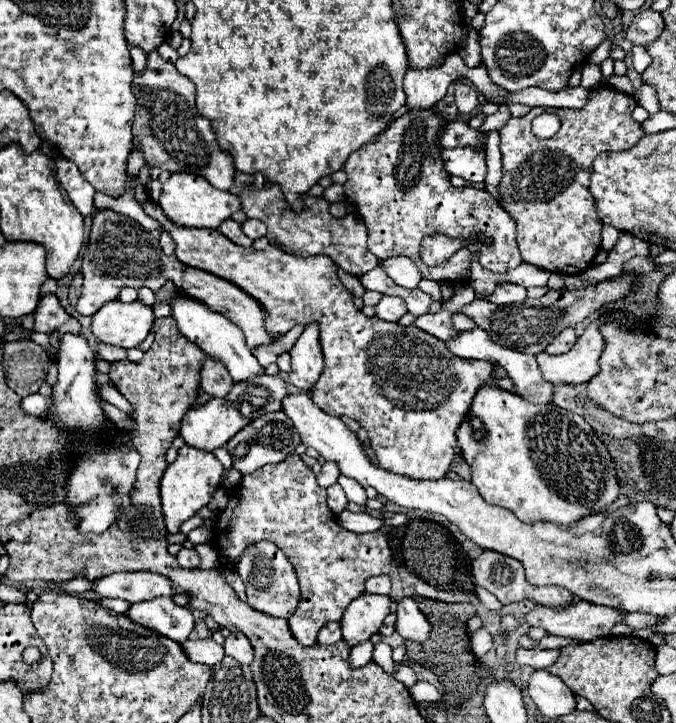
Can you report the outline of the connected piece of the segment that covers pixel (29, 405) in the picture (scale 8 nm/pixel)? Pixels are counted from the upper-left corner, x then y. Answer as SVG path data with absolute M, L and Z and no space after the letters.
M30 394L22 400L22 410L32 416L42 416L42 412L48 410L48 404L50 404L50 398L44 398L40 394Z

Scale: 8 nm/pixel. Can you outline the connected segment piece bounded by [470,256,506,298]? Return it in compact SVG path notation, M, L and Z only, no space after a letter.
M472 256L472 274L470 274L470 286L474 288L474 292L482 298L486 298L491 295L498 282L504 282L504 276L506 274L494 274L494 272L488 272L486 268L480 266L478 258Z

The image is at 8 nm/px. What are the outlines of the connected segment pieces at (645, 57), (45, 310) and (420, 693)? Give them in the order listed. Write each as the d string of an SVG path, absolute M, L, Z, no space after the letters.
M634 46L634 48L632 48L632 60L634 60L636 72L640 72L640 74L642 74L642 72L650 66L650 62L652 62L652 58L650 58L650 54L646 52L644 46Z
M44 294L34 312L34 330L44 334L50 334L52 330L58 330L60 334L80 334L80 322L60 306L56 294Z
M416 682L416 684L414 684L414 686L410 686L408 690L410 690L410 694L412 694L412 698L414 698L414 700L434 702L434 700L438 700L438 698L440 698L440 692L438 692L432 684L428 684L428 682Z

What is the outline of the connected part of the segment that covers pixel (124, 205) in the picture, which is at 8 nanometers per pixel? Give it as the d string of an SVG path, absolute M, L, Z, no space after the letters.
M128 186L126 192L120 196L120 198L108 198L106 194L100 194L96 192L96 198L94 198L94 206L98 210L102 208L110 208L110 210L116 210L128 218L132 218L136 224L140 224L144 230L160 230L160 224L154 220L154 218L148 218L148 214L144 212L144 208L140 208L142 204L136 200L136 192L132 192L134 188Z

